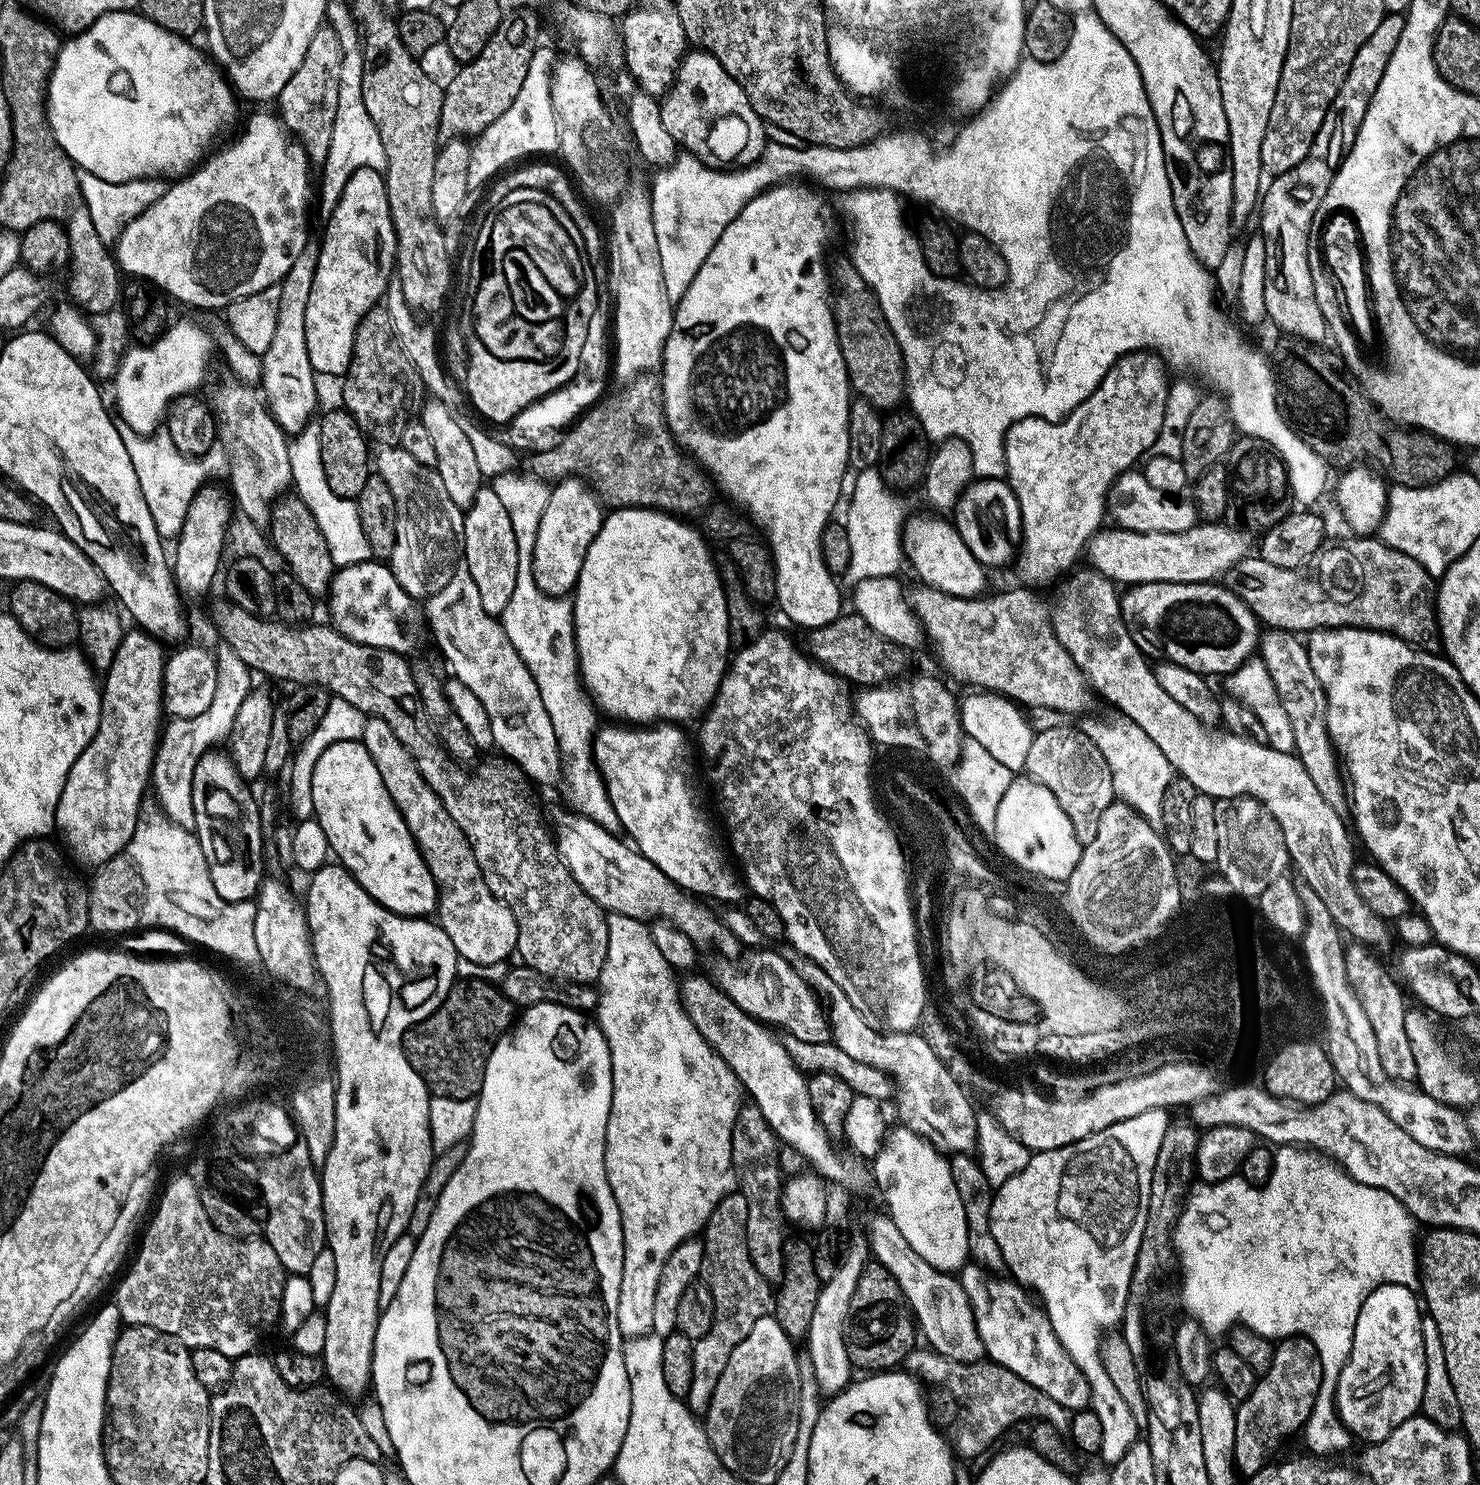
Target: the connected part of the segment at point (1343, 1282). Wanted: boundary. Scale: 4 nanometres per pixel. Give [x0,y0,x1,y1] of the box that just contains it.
[1174,1146,1418,1454]

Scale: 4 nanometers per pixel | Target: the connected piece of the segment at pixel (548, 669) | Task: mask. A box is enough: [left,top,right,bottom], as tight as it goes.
[490,470,609,818]

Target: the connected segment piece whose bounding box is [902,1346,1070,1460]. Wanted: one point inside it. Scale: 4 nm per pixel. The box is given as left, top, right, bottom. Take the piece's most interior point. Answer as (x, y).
(976, 1403)

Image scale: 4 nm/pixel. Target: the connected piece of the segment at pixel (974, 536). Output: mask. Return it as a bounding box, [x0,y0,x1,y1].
[954,479,1024,569]

